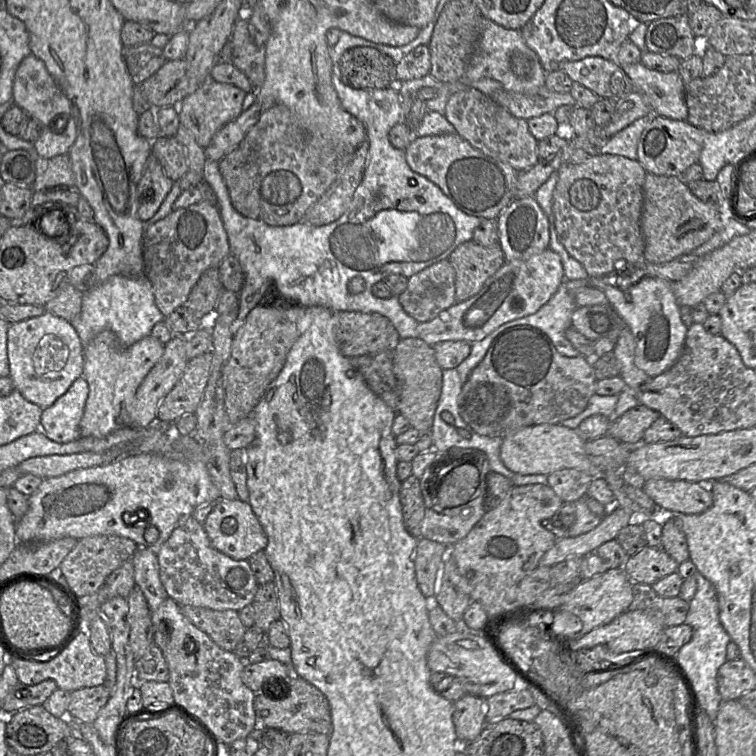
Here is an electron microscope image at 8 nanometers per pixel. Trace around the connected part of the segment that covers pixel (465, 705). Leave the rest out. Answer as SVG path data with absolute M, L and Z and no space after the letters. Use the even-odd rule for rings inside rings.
M466 693L454 702L453 722L460 744L474 740L486 724L486 699Z

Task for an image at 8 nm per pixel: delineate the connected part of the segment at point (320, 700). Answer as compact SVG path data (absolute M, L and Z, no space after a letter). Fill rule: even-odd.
M294 675L270 683L274 683L270 685L270 691L257 693L254 698L253 706L258 726L278 729L288 734L311 732L330 736L332 722L329 702L317 687Z

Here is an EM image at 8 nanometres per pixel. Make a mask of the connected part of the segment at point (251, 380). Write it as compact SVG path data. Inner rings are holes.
M282 297L270 298L263 306L258 305L249 312L244 325L233 339L231 356L225 369L225 410L230 425L252 416L256 405L281 372L289 351L301 335L298 323L306 307ZM278 302L288 307L268 307Z

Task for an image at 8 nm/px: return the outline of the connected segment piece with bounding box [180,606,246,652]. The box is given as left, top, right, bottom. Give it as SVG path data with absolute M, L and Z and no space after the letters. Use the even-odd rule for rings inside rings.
M180 606L181 612L220 648L233 652L246 627L235 610L216 611L194 606Z

